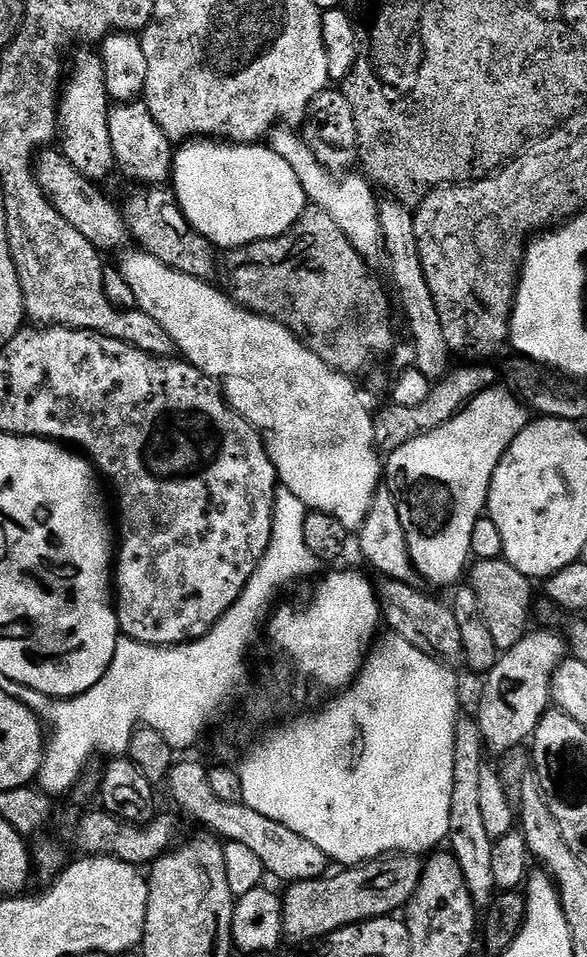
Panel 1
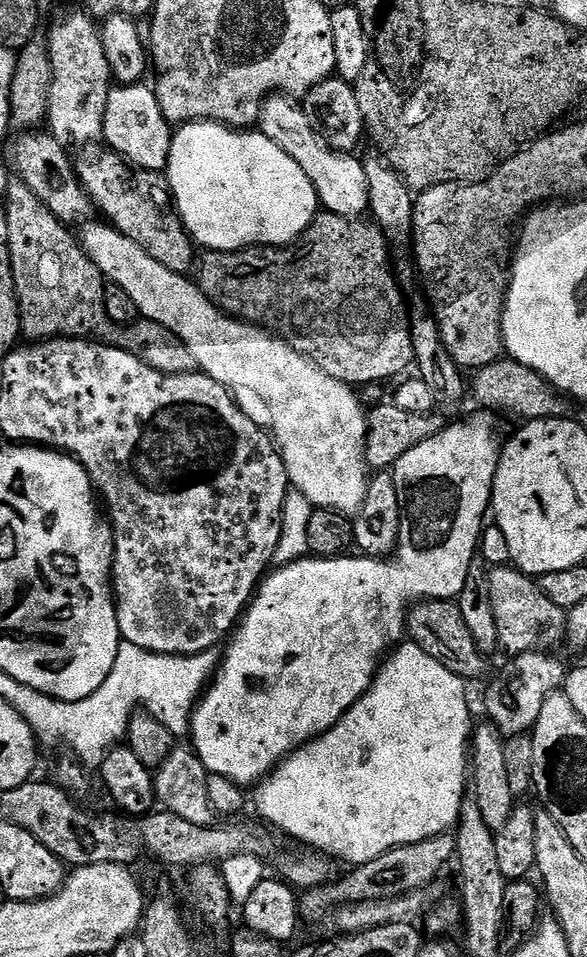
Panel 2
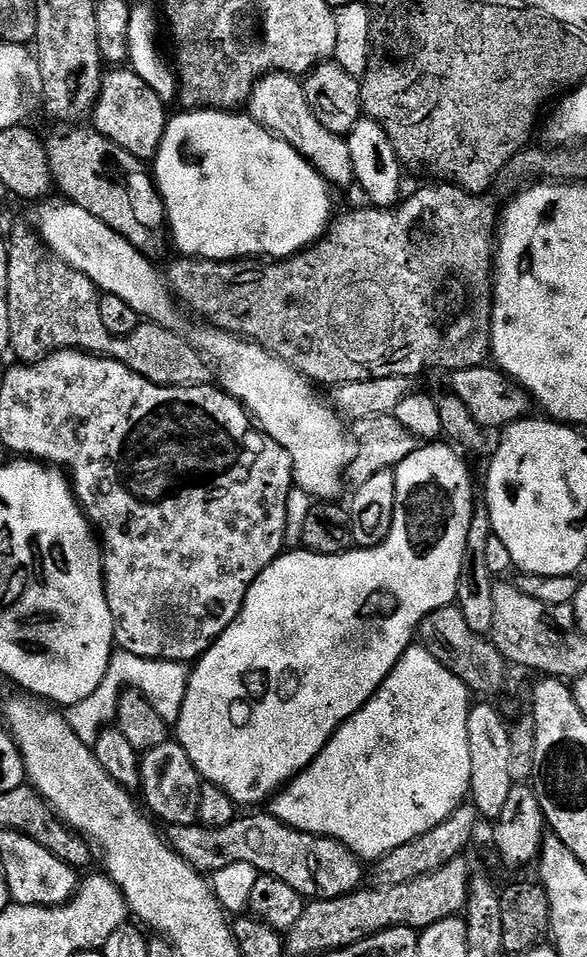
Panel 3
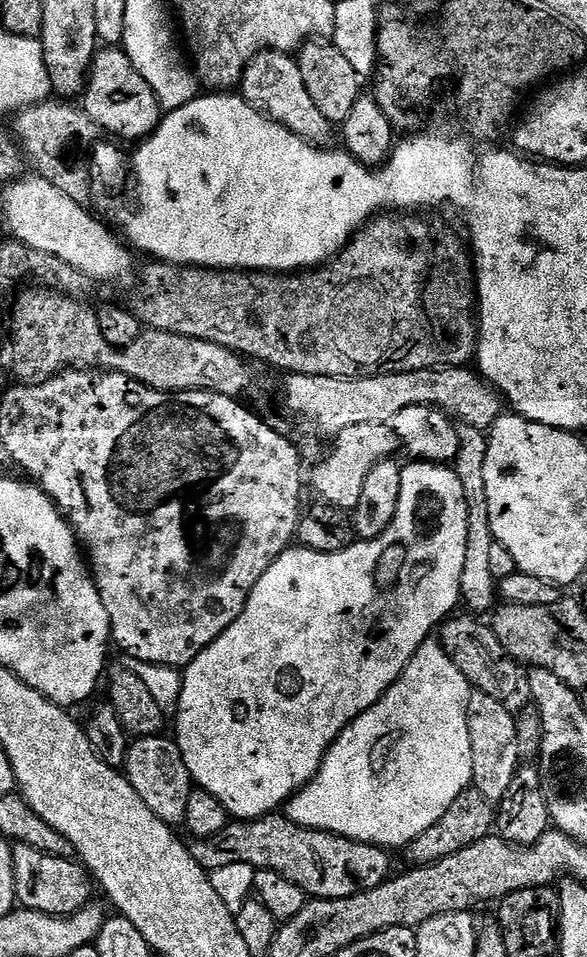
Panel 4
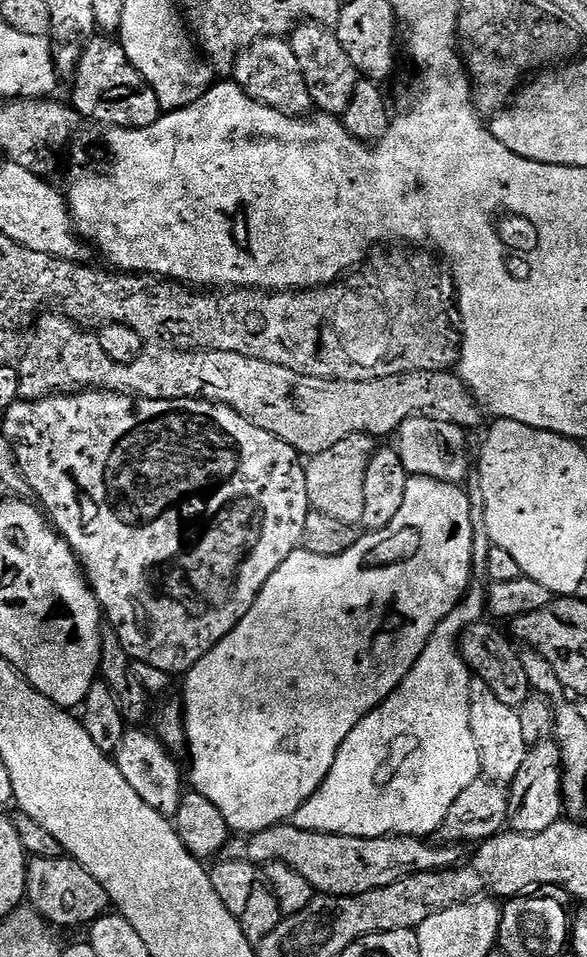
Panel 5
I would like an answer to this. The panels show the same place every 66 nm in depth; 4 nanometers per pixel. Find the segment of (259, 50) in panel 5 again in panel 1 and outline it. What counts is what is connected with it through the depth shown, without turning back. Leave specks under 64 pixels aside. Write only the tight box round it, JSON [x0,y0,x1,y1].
[270,126,384,262]

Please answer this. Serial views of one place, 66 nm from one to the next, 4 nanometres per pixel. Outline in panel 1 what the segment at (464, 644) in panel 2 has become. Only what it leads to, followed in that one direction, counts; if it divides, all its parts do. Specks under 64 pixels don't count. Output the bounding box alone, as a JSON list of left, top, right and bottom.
[378,579,464,666]

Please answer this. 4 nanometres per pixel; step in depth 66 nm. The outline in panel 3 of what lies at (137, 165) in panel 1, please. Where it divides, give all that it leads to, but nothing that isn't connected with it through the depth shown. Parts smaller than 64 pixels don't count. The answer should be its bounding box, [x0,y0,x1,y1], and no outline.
[90,66,170,161]

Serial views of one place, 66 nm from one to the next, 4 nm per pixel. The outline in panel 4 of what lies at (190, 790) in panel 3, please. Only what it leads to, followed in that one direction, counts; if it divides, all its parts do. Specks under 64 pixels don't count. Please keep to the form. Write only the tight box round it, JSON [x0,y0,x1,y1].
[122,734,194,826]

